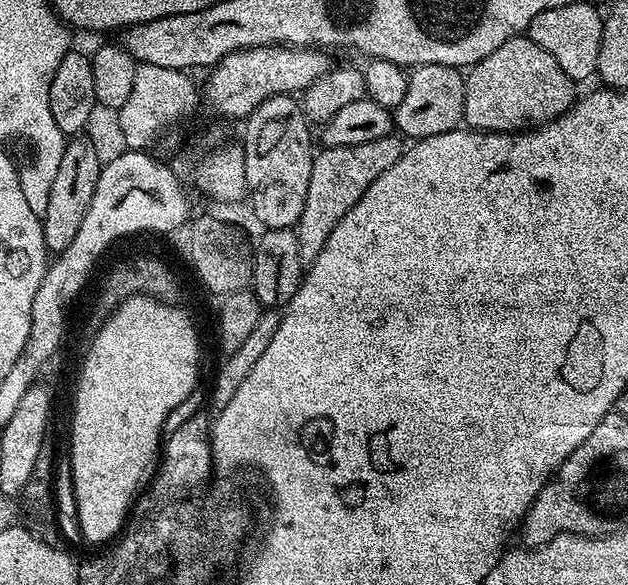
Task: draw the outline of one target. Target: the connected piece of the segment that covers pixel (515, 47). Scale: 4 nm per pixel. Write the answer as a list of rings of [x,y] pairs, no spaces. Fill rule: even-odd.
[[[521,34],[502,42],[494,54],[486,54],[486,58],[467,69],[464,78],[464,118],[463,123],[477,132],[527,132],[535,130],[556,120],[563,112],[567,112],[578,99],[577,85],[568,77],[566,70],[542,50],[527,35]]]

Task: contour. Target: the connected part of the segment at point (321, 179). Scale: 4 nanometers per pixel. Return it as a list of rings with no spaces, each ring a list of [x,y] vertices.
[[[393,134],[386,138],[378,138],[378,142],[362,142],[362,146],[338,146],[324,148],[312,157],[310,170],[310,190],[306,190],[306,206],[302,206],[302,218],[295,226],[298,238],[298,254],[304,265],[310,265],[318,254],[322,254],[322,246],[326,246],[326,238],[330,238],[330,230],[338,226],[338,222],[348,213],[350,206],[366,194],[366,190],[378,178],[378,174],[386,174],[398,158],[402,158],[405,141]]]

